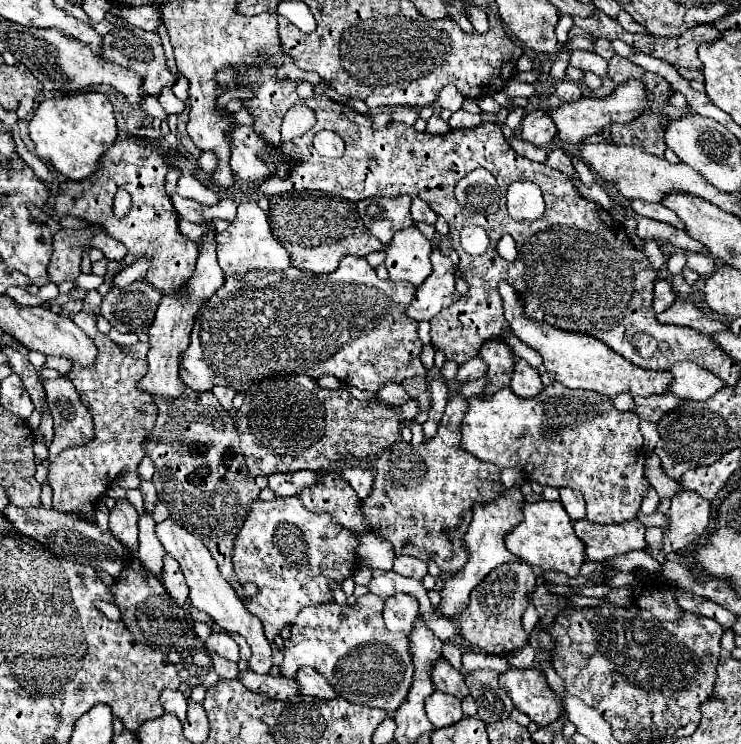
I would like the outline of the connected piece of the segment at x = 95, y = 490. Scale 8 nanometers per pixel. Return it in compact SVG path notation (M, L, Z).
M79 311L71 315L71 321L81 327L83 333L87 333L99 349L97 363L93 367L85 367L85 371L81 371L81 367L73 363L73 369L69 373L69 379L79 391L81 401L93 415L95 437L89 443L65 449L51 459L49 485L53 489L55 511L85 515L85 519L93 523L95 503L101 499L101 495L105 495L111 485L111 479L127 471L137 471L141 459L145 457L145 433L153 429L153 423L157 419L157 407L151 395L145 395L135 387L135 383L145 375L145 361L127 357L107 335L97 331L95 313Z

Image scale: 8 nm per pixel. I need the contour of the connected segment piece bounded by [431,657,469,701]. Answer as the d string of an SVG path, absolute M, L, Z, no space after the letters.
M443 657L433 663L433 673L431 673L431 679L435 683L435 687L443 693L449 693L453 697L457 697L459 701L463 701L467 695L469 695L469 689L463 681L463 675L457 673Z

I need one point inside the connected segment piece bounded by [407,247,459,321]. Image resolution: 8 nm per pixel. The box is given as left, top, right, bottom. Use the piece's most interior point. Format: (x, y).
(438, 292)

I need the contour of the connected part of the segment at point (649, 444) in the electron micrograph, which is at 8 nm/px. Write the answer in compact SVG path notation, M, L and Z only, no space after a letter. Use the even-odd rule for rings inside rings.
M641 421L641 433L645 437L645 451L647 453L653 453L657 441L659 441L659 431L657 431L657 425L655 423L649 423L649 421Z

